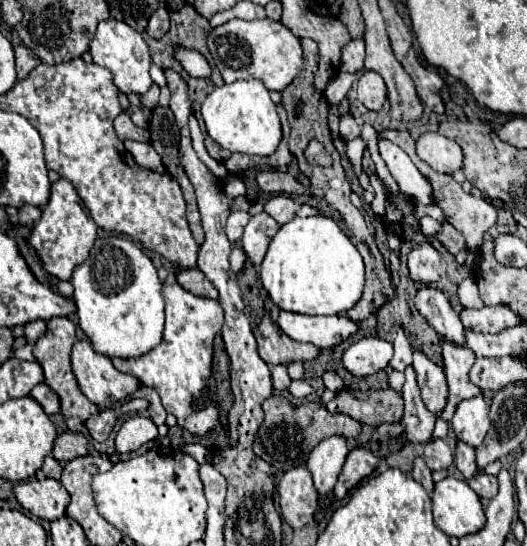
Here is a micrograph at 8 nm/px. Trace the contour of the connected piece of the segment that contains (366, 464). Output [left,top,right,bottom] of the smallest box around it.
[333,447,379,499]

